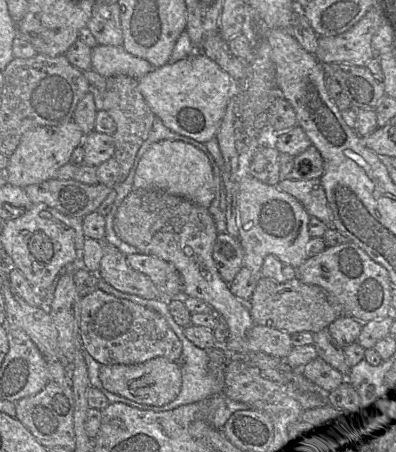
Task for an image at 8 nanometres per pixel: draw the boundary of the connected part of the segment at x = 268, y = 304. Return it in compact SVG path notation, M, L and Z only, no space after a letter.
M297 276L285 283L260 277L249 302L249 309L254 324L273 327L290 335L301 332L317 333L328 328L340 316L321 287L305 284Z

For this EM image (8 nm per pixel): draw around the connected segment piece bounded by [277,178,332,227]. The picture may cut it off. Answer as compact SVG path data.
M319 178L311 180L281 179L277 187L298 200L310 217L316 217L328 227L332 227L332 213Z

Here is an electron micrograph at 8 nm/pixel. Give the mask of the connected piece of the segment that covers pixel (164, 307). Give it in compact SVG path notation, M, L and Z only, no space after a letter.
M117 290L117 298L130 300L134 303L140 304L162 315L167 320L168 324L170 325L172 330L175 332L175 334L178 336L183 346L183 354L182 354L182 360L181 360L182 387L181 387L181 391L178 397L174 401L164 406L156 407L156 406L151 406L151 405L146 405L146 404L140 404L132 400L129 400L127 398L124 398L122 396L116 395L116 397L118 398L118 403L125 403L127 405L131 405L133 408L136 408L142 411L151 411L155 413L160 413L160 412L165 412L169 410L174 410L183 405L197 403L213 395L224 393L225 378L224 380L217 380L213 375L210 374L208 370L209 358L208 358L207 351L195 346L185 336L184 328L175 322L173 316L171 315L169 311L168 301L157 300L157 299L146 299L138 295L129 294L129 293L123 294L123 293L120 293L119 290Z

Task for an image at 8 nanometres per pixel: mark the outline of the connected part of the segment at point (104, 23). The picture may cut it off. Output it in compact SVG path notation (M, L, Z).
M117 2L113 4L95 3L87 27L98 44L123 45L120 6Z

